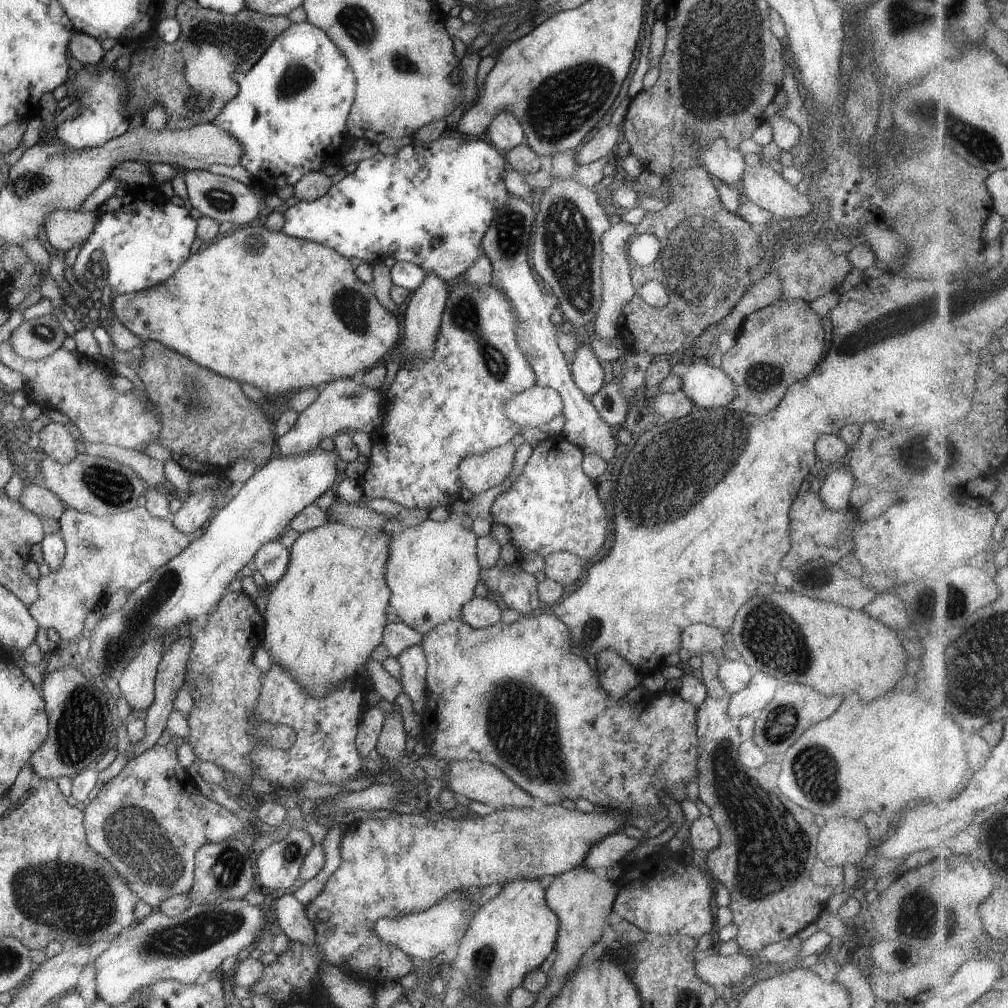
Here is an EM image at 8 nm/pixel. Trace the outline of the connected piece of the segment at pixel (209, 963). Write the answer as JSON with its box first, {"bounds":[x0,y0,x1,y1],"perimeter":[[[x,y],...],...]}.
{"bounds":[95,899,264,1006],"perimeter":[[[232,899],[229,901],[224,901],[221,903],[217,903],[216,905],[210,903],[202,903],[199,905],[192,905],[184,910],[182,914],[175,916],[174,918],[166,916],[162,911],[158,909],[154,909],[145,919],[140,920],[138,925],[132,929],[126,929],[119,936],[116,936],[114,940],[109,944],[109,947],[102,951],[99,955],[95,956],[95,970],[96,970],[96,979],[95,979],[95,991],[98,997],[100,997],[106,1004],[116,1006],[125,1003],[137,990],[140,990],[143,986],[147,987],[148,985],[153,985],[156,981],[161,980],[175,980],[187,985],[191,985],[192,983],[196,983],[198,980],[198,976],[204,972],[210,972],[213,975],[219,973],[220,966],[224,962],[225,958],[229,956],[244,956],[246,955],[252,948],[254,948],[254,944],[257,942],[258,938],[262,936],[263,930],[262,926],[264,925],[264,912],[260,908],[260,906],[251,906],[250,903],[238,899]]]}

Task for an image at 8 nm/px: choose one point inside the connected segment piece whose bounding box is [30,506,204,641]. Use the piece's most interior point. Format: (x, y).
(104, 554)

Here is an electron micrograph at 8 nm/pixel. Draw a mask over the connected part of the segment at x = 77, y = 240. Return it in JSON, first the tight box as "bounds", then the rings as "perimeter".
{"bounds":[43,210,99,252],"perimeter":[[[55,210],[49,213],[43,224],[48,242],[62,252],[68,252],[75,244],[84,244],[92,234],[99,212]]]}

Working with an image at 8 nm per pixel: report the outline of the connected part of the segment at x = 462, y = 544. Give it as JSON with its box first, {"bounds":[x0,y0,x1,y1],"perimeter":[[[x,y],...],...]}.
{"bounds":[382,518,482,635],"perimeter":[[[455,518],[443,522],[426,519],[417,527],[402,527],[398,521],[388,519],[388,526],[382,526],[382,531],[386,531],[391,538],[385,566],[385,579],[391,590],[389,610],[394,611],[410,628],[424,635],[440,623],[460,618],[464,604],[475,597],[474,588],[480,579],[482,568],[477,557],[479,536]]]}

